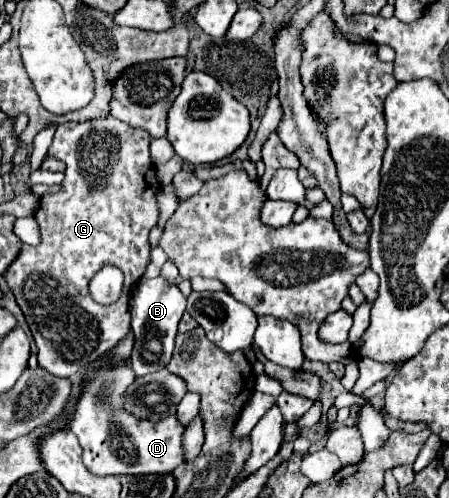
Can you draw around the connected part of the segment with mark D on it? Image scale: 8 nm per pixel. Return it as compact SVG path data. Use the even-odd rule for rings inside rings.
M112 352L92 362L92 366L80 374L80 396L76 400L72 432L84 448L84 466L92 474L172 474L176 466L186 460L182 448L182 434L186 428L176 416L152 422L122 410L126 388L134 380L136 374L132 374L128 362L114 362Z

